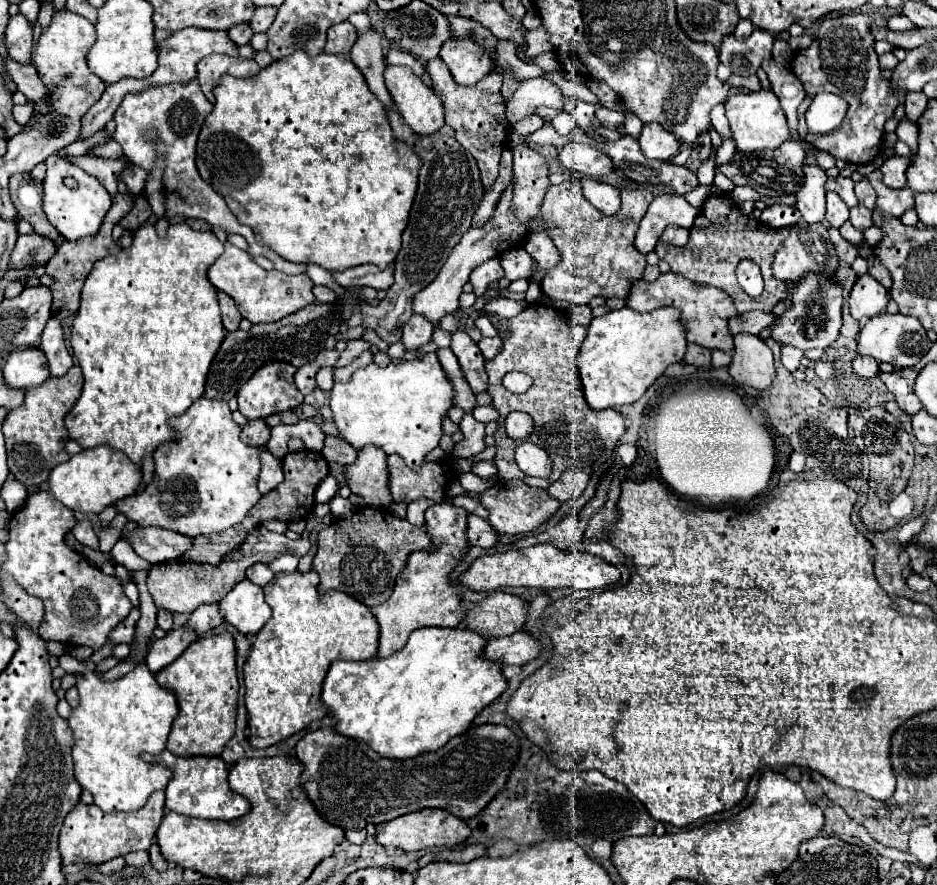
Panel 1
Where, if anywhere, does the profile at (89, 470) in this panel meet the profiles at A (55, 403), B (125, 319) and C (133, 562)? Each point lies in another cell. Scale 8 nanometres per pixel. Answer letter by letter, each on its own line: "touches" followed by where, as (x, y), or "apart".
A: touches (58, 465)
B: touches (116, 449)
C: apart

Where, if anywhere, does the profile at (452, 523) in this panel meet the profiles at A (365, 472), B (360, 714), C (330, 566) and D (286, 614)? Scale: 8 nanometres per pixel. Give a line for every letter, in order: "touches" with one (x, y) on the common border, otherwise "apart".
A: apart
B: touches (412, 632)
C: touches (406, 564)
D: touches (379, 630)

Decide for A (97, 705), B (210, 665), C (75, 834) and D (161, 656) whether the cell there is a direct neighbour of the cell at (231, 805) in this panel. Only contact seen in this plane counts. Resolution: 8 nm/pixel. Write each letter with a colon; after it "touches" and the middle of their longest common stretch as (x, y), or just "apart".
A: touches (160, 763)
B: touches (190, 755)
C: touches (164, 800)
D: apart

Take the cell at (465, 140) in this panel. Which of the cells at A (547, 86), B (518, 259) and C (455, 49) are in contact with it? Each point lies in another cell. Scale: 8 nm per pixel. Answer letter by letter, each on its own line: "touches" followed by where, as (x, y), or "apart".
A: touches (505, 115)
B: apart
C: touches (454, 78)

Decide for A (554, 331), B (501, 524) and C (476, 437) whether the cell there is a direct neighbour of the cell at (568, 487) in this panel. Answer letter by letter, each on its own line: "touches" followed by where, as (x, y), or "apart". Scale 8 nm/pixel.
A: touches (563, 473)
B: touches (553, 497)
C: apart

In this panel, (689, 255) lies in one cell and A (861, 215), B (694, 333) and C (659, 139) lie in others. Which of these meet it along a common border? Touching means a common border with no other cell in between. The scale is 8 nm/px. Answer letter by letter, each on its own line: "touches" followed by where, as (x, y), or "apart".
A: apart
B: touches (708, 285)
C: apart

